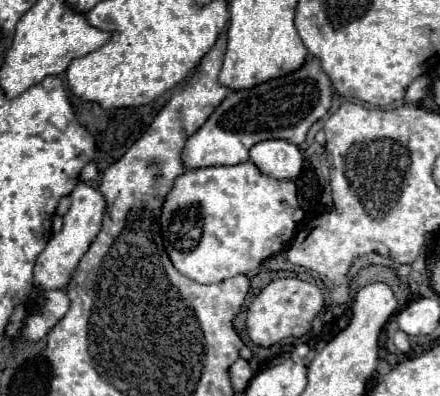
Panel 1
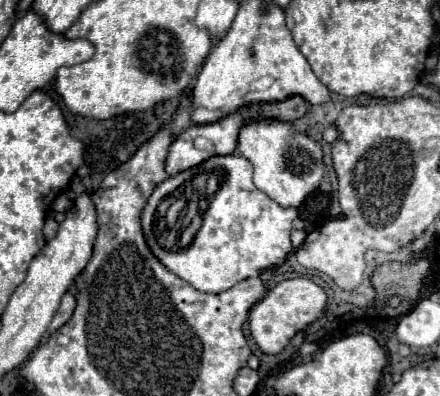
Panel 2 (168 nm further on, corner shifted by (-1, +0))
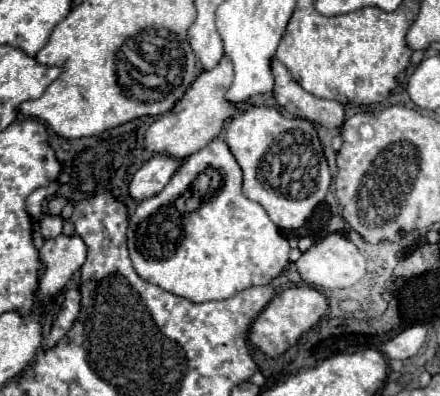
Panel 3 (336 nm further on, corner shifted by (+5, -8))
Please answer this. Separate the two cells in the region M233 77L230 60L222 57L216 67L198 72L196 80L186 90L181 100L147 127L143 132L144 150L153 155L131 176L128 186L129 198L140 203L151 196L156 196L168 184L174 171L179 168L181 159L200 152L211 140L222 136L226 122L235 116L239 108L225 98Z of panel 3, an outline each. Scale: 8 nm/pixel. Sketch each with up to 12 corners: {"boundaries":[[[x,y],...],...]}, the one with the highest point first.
{"boundaries":[[[225,57],[143,132],[144,150],[181,161],[220,138],[239,108]],[[152,155],[129,181],[140,203],[159,194],[179,168],[177,159]]]}

